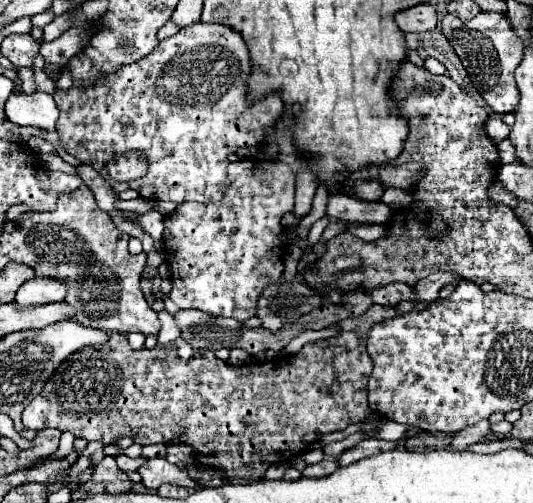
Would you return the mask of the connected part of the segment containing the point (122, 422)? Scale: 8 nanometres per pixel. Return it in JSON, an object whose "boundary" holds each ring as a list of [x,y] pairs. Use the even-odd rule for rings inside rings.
{"boundary":[[[111,332],[109,342],[103,348],[83,348],[79,352],[75,352],[73,356],[67,358],[67,362],[63,362],[59,366],[59,370],[55,370],[55,374],[51,376],[51,380],[47,380],[45,388],[41,390],[41,394],[35,396],[35,400],[23,410],[23,424],[29,430],[43,430],[43,428],[57,428],[61,432],[71,432],[75,438],[83,438],[83,440],[101,440],[105,444],[111,444],[123,436],[131,436],[137,444],[169,444],[169,442],[185,442],[189,446],[193,446],[197,465],[209,466],[219,470],[227,482],[235,484],[235,482],[243,482],[243,480],[259,480],[263,476],[263,472],[275,464],[275,456],[279,458],[291,458],[291,452],[297,454],[301,450],[305,450],[307,444],[321,440],[325,434],[331,434],[335,430],[345,430],[351,422],[359,422],[359,420],[367,420],[367,416],[371,414],[371,408],[367,404],[367,380],[371,374],[371,358],[365,350],[365,342],[353,334],[353,332],[341,332],[335,338],[329,340],[317,340],[311,344],[305,344],[299,354],[287,354],[275,360],[265,360],[265,362],[251,362],[251,364],[243,364],[243,366],[229,366],[227,362],[219,360],[215,356],[213,350],[195,350],[189,342],[185,342],[183,338],[177,338],[173,344],[169,344],[167,348],[153,348],[153,350],[131,350],[127,336],[119,334],[119,332]]]}

